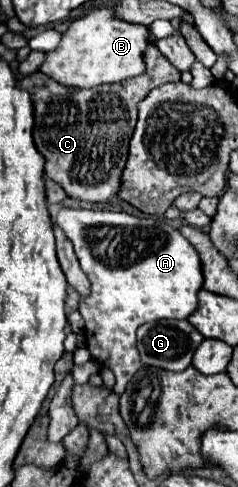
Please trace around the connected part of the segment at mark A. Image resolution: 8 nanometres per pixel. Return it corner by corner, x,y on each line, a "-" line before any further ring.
62,207
56,217
56,225
66,233
74,245
74,253
82,271
92,283
90,297
80,301
80,315
86,321
86,347
92,359
108,369
116,377
114,391
120,395
126,389
130,377
142,367
136,349
136,329
142,323
154,319
186,319
198,305
196,293
202,289
202,267
196,249
178,233
176,227
156,217
136,217
122,211
94,211
94,209
70,209

